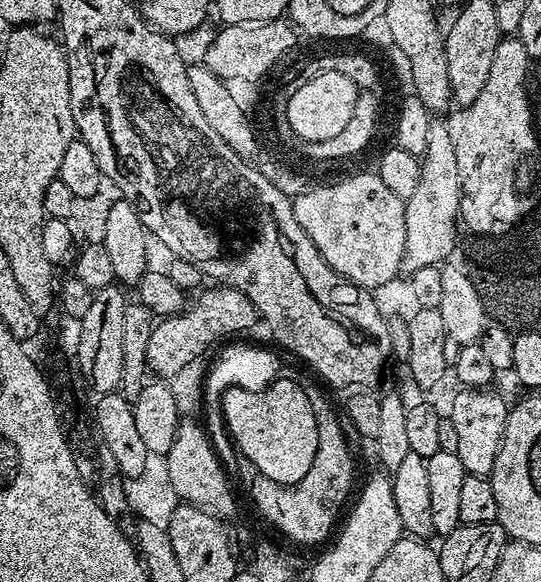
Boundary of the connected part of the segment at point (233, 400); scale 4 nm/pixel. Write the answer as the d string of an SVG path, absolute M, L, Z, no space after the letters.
M278 378L270 387L261 392L230 388L223 394L222 402L230 439L236 445L237 451L245 458L247 456L258 467L257 471L261 475L281 484L295 484L300 482L300 478L304 478L304 474L308 474L318 449L318 427L316 426L316 414L312 410L312 402L301 383L297 384L294 380Z

